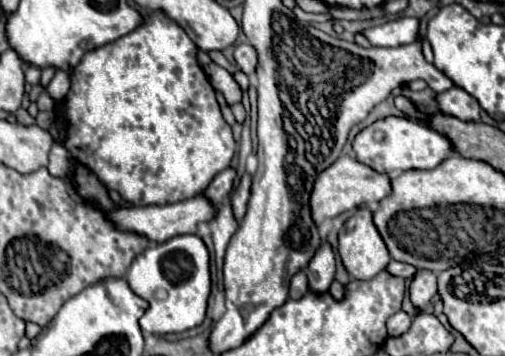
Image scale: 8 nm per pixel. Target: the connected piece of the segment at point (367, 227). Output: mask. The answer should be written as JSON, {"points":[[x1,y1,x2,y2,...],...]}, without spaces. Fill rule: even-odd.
{"points":[[367,207,357,209,345,221,345,227,339,231,337,251,347,273,359,281,375,277,391,261,385,241,375,229,373,213]]}

